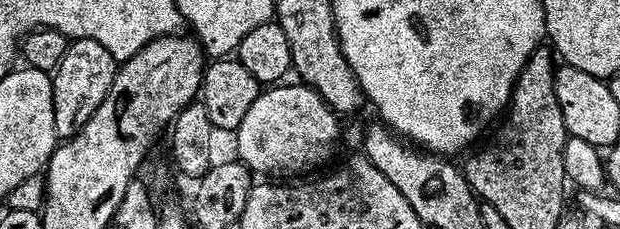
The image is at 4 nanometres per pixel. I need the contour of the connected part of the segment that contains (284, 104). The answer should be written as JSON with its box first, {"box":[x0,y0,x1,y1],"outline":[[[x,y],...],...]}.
{"box":[235,83,339,173],"outline":[[[302,83],[275,85],[264,90],[252,103],[235,132],[238,158],[246,167],[259,173],[297,173],[323,160],[331,153],[339,135],[338,116],[319,97],[317,91]]]}

